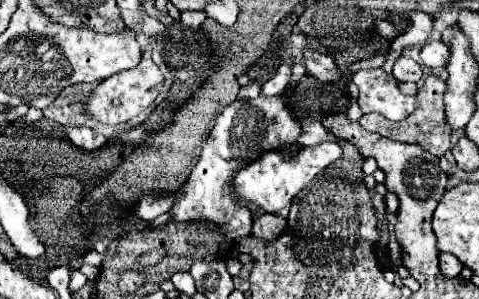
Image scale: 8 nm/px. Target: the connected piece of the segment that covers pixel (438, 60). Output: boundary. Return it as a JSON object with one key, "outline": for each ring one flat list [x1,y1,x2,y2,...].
{"outline":[[432,40,424,44,424,50,420,52,420,58,424,62,424,66,428,68,444,68,448,62,450,50,442,40]]}

